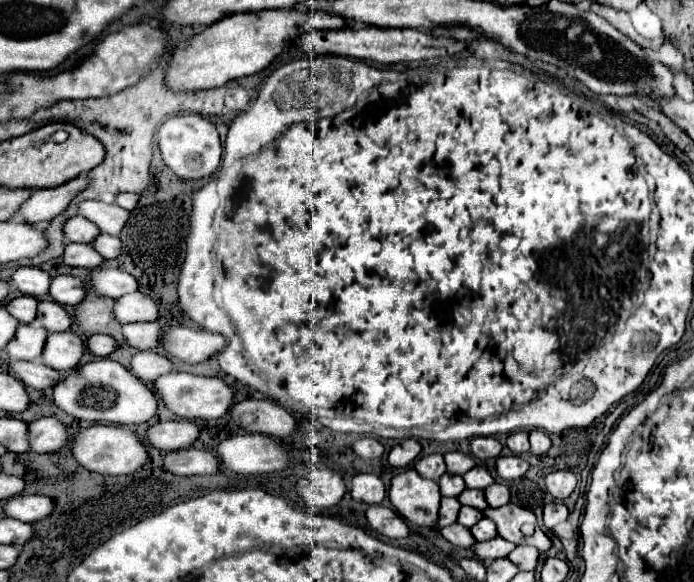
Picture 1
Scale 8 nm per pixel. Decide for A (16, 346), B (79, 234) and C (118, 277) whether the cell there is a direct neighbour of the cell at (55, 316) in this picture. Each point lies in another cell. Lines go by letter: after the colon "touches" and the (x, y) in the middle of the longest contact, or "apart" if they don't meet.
A: touches (42, 326)
B: apart
C: apart

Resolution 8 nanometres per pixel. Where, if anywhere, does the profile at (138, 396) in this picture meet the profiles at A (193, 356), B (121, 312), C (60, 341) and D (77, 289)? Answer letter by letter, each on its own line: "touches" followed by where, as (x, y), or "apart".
A: apart
B: apart
C: touches (71, 370)
D: apart

